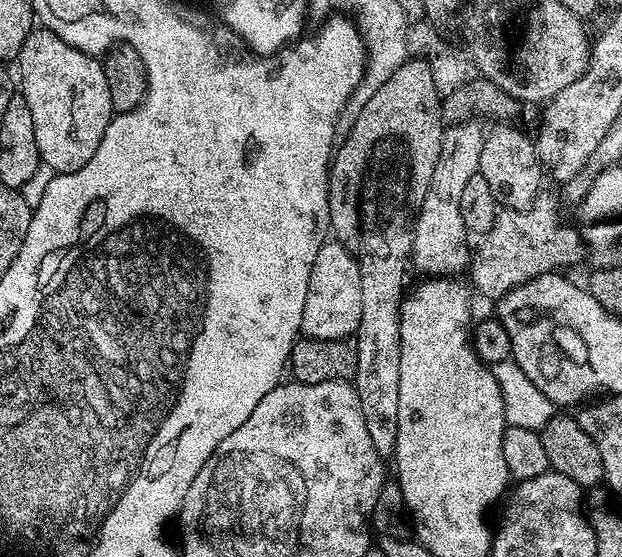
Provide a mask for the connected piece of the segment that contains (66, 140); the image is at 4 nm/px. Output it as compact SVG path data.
M33 29L26 37L18 56L18 87L26 97L26 105L30 105L30 113L34 116L34 137L38 141L40 162L48 165L55 173L82 169L82 165L86 165L90 157L94 157L110 121L114 118L104 64L99 58L91 59L84 51L87 50L71 47L52 31Z

